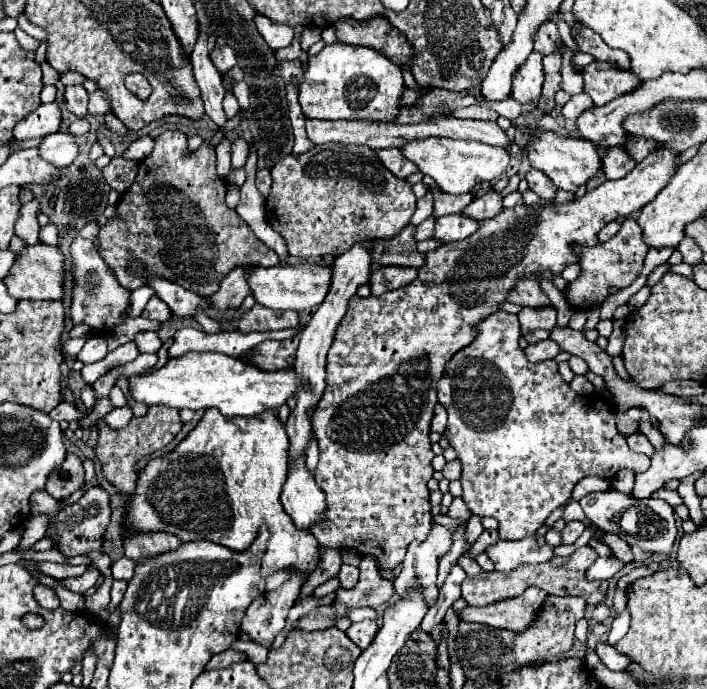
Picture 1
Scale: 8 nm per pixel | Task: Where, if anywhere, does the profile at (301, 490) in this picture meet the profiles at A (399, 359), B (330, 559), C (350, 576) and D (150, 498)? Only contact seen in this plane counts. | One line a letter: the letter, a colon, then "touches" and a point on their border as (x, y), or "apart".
A: touches (324, 500)
B: apart
C: apart
D: touches (282, 504)

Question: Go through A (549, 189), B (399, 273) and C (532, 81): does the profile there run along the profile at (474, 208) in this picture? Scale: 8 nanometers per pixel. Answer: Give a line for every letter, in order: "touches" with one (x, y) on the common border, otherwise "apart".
A: apart
B: apart
C: apart

